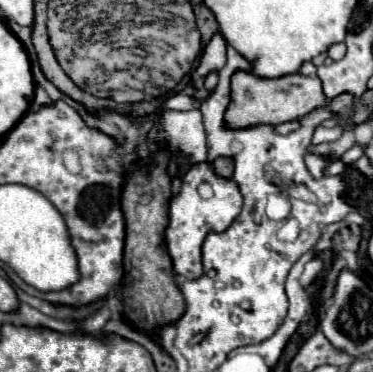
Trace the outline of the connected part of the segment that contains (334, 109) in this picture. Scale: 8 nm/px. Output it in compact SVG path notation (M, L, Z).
M237 71L231 77L231 105L225 113L225 121L231 127L249 127L249 125L279 125L285 121L299 119L301 115L309 115L315 109L329 109L337 119L343 119L347 115L353 115L353 105L355 97L351 93L337 95L337 99L325 99L321 79L317 75L313 77L303 77L301 73L285 75L279 79L259 79L251 73Z

